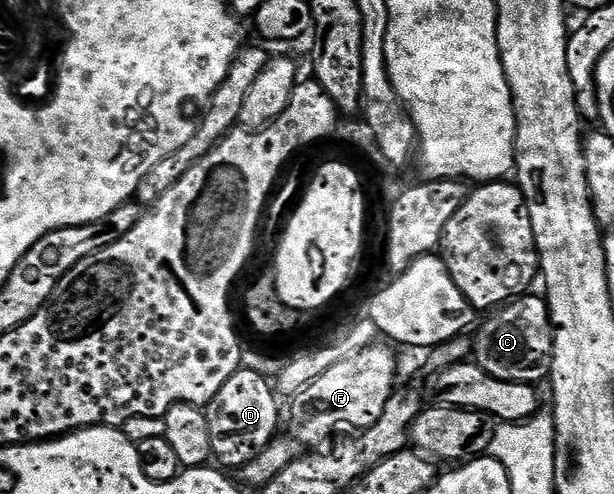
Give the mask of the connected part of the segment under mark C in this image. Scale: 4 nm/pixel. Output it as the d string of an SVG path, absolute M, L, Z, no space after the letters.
M524 294L492 311L483 325L480 323L479 337L473 340L474 363L482 366L493 378L501 378L505 382L521 382L538 385L538 380L546 381L551 375L551 359L555 349L555 327L551 325L551 311L547 309L547 301L542 295Z

